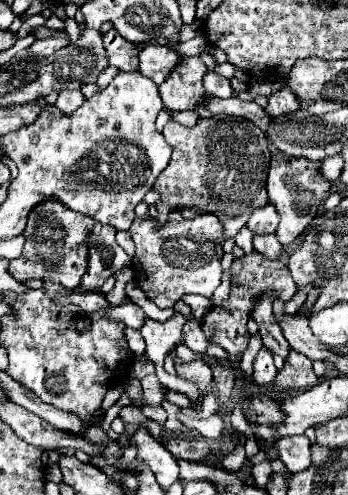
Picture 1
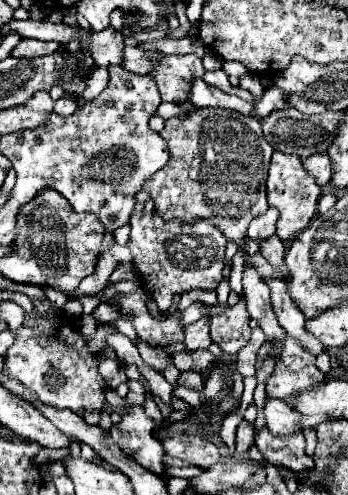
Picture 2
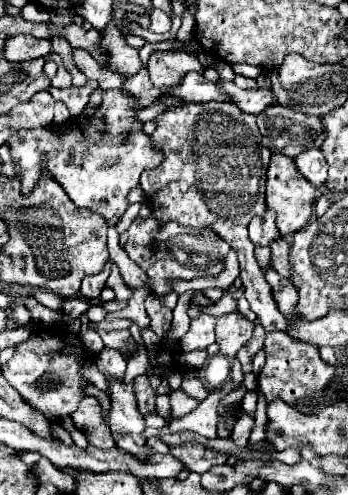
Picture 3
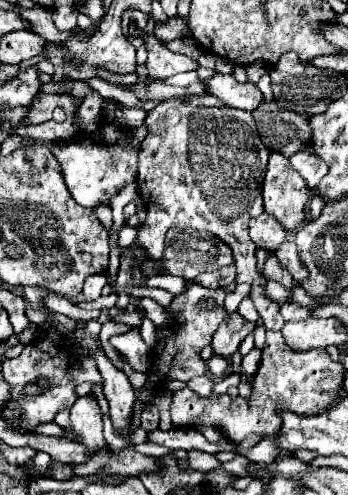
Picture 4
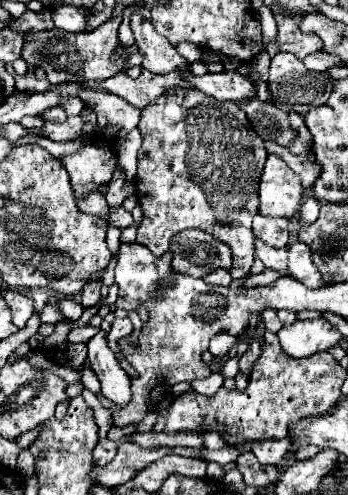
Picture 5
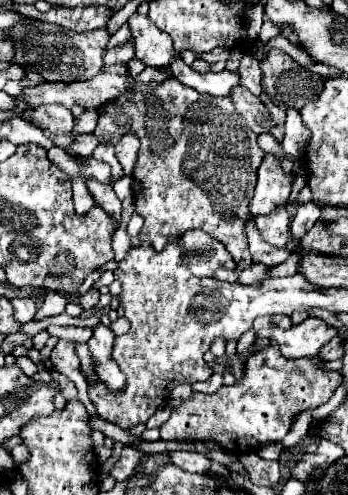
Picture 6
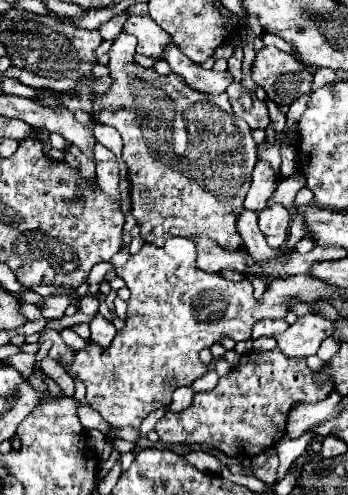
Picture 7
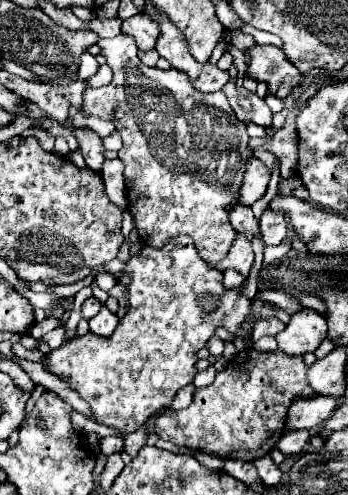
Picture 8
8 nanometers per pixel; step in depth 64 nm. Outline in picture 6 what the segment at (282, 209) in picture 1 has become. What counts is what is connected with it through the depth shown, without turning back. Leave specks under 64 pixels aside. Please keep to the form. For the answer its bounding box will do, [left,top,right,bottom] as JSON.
[250,154,294,216]

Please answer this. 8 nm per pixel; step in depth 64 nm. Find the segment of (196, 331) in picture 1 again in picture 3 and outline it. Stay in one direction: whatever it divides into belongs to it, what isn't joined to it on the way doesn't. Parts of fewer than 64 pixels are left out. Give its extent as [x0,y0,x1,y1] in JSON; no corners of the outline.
[180,312,216,352]

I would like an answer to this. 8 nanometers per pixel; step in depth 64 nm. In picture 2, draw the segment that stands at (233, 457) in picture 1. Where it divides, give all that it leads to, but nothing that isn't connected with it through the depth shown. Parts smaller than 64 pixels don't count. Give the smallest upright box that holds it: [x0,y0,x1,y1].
[236,422,254,450]

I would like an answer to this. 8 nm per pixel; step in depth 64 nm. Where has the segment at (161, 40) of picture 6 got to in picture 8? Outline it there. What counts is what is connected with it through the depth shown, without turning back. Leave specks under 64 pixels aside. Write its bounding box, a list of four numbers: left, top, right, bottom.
[122,14,160,52]

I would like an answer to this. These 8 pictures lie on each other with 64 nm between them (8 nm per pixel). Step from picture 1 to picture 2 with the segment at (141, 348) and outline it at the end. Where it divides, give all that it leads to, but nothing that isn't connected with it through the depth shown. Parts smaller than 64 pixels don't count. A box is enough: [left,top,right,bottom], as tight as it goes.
[115,318,138,345]

